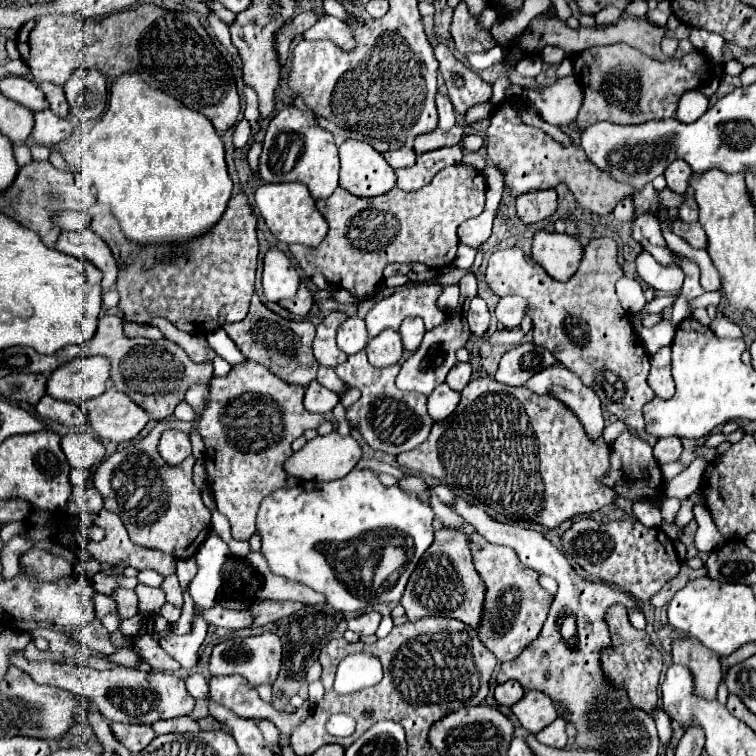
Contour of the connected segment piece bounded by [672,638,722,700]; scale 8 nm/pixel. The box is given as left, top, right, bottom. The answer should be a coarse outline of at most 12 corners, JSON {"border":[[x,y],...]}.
{"border":[[694,638],[674,640],[674,664],[694,676],[694,692],[716,698],[722,670],[718,654]]}

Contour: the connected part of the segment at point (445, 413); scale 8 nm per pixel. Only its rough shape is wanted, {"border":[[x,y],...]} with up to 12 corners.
{"border":[[440,384],[428,396],[428,414],[438,422],[460,402],[460,392]]}

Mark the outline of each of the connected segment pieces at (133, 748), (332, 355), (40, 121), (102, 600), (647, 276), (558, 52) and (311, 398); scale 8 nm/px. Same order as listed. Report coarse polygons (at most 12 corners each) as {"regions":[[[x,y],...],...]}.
{"regions":[[[110,724],[114,736],[132,754],[156,738],[150,726]],[[326,316],[316,326],[314,356],[318,364],[336,368],[348,356],[336,346],[338,326],[348,316]],[[52,110],[36,112],[32,140],[54,146],[74,124]],[[96,592],[93,602],[97,618],[118,616],[113,597]],[[650,252],[636,256],[638,276],[656,290],[680,292],[684,272]],[[544,46],[544,64],[560,64],[564,50],[558,46]],[[316,380],[304,394],[308,412],[328,414],[338,396]]]}

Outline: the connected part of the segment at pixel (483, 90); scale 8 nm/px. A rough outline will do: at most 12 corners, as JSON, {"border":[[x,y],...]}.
{"border":[[448,46],[434,48],[448,96],[458,110],[486,102],[492,86],[458,62]]}

